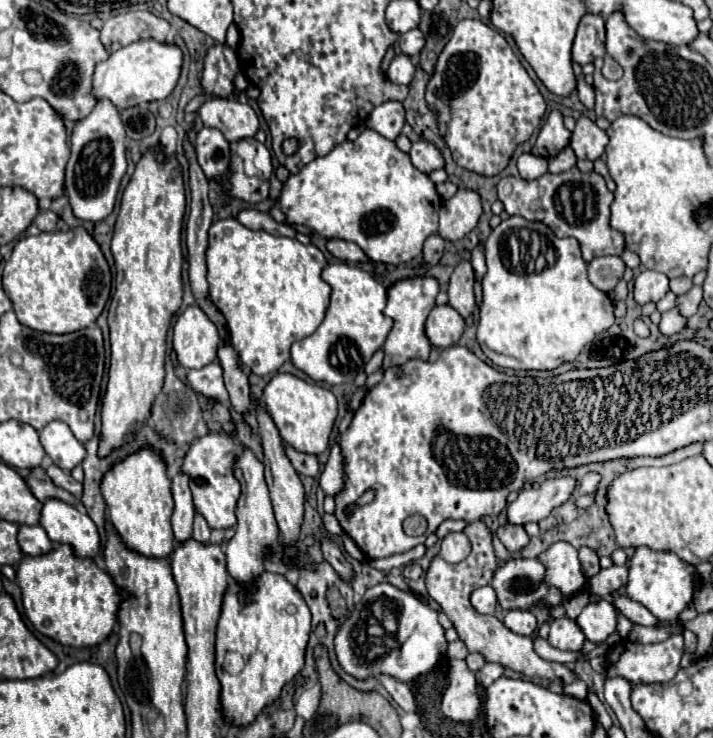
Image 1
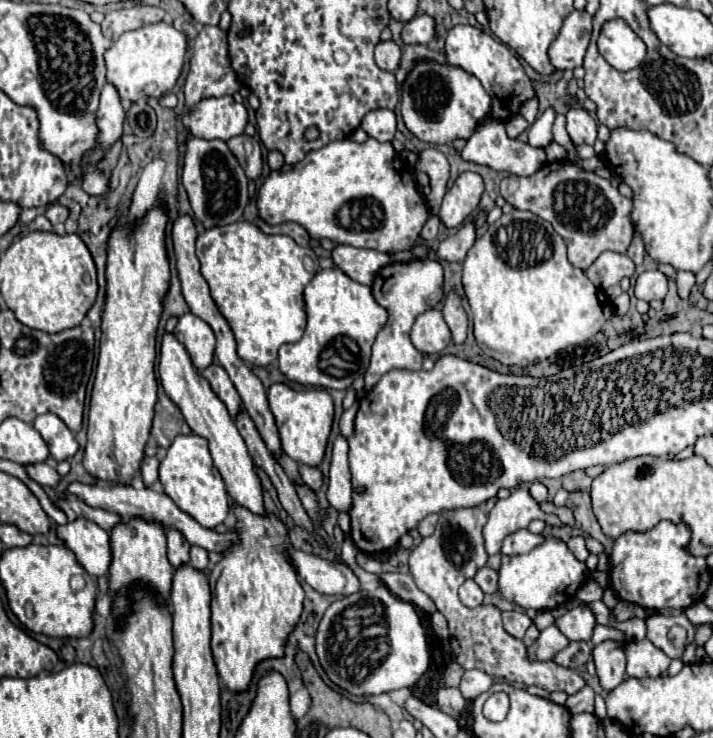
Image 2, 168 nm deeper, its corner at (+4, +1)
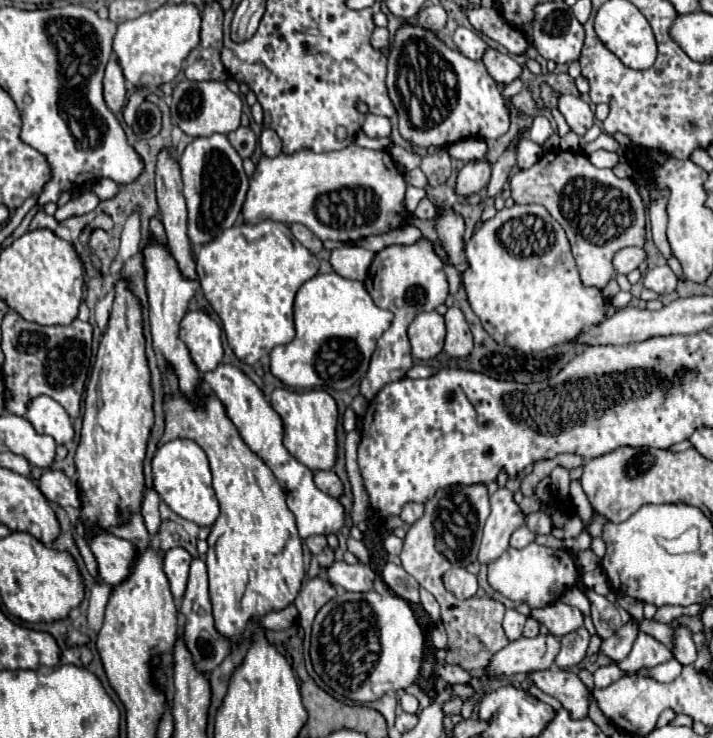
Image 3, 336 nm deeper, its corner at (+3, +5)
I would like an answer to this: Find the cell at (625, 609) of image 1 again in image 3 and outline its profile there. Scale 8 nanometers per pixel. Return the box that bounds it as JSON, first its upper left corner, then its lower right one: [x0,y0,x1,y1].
[672,625,696,665]

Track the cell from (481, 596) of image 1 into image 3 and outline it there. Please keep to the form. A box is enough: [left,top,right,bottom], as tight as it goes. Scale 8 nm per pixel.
[444,569,478,599]

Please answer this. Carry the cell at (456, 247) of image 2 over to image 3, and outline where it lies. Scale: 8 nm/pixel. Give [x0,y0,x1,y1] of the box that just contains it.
[484,143,516,199]

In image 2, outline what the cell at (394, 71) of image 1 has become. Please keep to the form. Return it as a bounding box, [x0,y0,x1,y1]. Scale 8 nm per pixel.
[375,39,401,73]

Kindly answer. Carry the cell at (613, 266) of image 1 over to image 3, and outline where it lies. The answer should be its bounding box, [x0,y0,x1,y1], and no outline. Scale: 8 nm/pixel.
[612,247,646,275]

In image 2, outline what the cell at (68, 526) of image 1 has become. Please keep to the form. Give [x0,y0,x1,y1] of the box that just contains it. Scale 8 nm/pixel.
[57,519,111,577]

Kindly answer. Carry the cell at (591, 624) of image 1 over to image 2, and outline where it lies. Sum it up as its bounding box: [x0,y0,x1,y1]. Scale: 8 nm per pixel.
[555,607,595,641]

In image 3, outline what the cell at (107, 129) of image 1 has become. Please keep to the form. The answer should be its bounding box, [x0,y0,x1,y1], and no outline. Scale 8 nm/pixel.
[104,59,126,115]

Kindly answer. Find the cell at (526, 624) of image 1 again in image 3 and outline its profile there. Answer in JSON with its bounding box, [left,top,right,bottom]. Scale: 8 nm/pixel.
[504,609,526,641]

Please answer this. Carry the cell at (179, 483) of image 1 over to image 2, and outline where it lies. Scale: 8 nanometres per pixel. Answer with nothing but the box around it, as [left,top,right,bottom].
[167,531,189,569]

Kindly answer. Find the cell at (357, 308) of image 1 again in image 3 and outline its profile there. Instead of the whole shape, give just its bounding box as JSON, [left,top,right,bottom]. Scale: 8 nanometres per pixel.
[270,273,392,389]

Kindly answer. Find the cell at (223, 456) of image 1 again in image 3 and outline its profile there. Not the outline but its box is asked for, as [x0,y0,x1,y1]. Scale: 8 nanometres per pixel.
[152,439,220,527]

